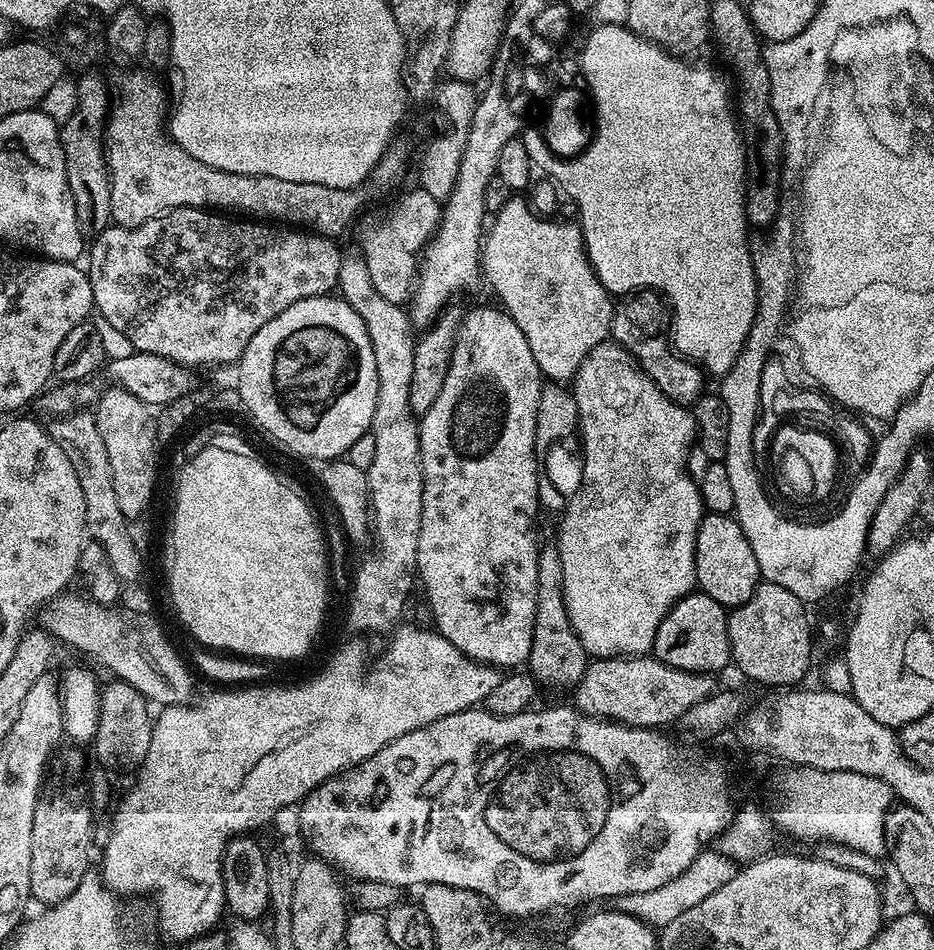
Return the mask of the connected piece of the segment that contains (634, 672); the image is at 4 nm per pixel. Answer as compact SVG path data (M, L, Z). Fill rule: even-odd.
M655 655L627 658L596 658L574 686L575 707L590 715L631 724L633 728L659 729L659 724L679 721L680 716L717 691L713 677L706 672L687 672L666 666Z

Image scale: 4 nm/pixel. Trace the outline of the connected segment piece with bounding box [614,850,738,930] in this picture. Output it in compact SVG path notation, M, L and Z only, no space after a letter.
M701 851L700 855L694 858L694 862L690 862L690 866L686 870L682 870L682 874L678 874L678 878L666 882L666 886L658 886L658 890L633 894L633 896L615 897L614 908L626 915L636 916L641 922L651 925L656 930L674 922L674 918L678 918L678 914L690 910L690 906L698 906L698 902L702 902L702 898L710 898L710 894L714 894L714 890L718 890L718 886L726 886L726 882L730 882L732 875L738 871L734 861L723 852L708 851Z

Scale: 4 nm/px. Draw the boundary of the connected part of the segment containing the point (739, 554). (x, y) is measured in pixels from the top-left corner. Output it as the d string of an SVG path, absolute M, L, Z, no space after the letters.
M717 512L705 515L696 535L696 583L699 591L731 610L751 598L761 580L758 558L754 558L754 550L750 550L750 542L746 542L746 534L742 534L742 526L735 515L723 516Z

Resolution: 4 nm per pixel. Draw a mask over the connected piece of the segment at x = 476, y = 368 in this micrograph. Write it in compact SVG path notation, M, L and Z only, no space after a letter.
M503 307L468 308L464 320L454 342L454 350L450 358L450 370L446 370L445 382L438 393L438 398L426 412L419 417L420 426L420 465L424 475L422 490L422 526L418 530L418 558L416 571L418 580L424 583L424 596L428 599L428 608L432 611L435 631L446 638L462 654L480 664L490 664L501 670L516 670L527 661L534 634L534 610L538 598L538 554L540 548L536 544L536 512L541 511L538 498L538 482L542 472L536 469L536 419L538 418L538 398L542 387L542 377L538 362L534 362L534 354L530 354L530 342L526 342L526 334L518 330L518 322L510 318Z

